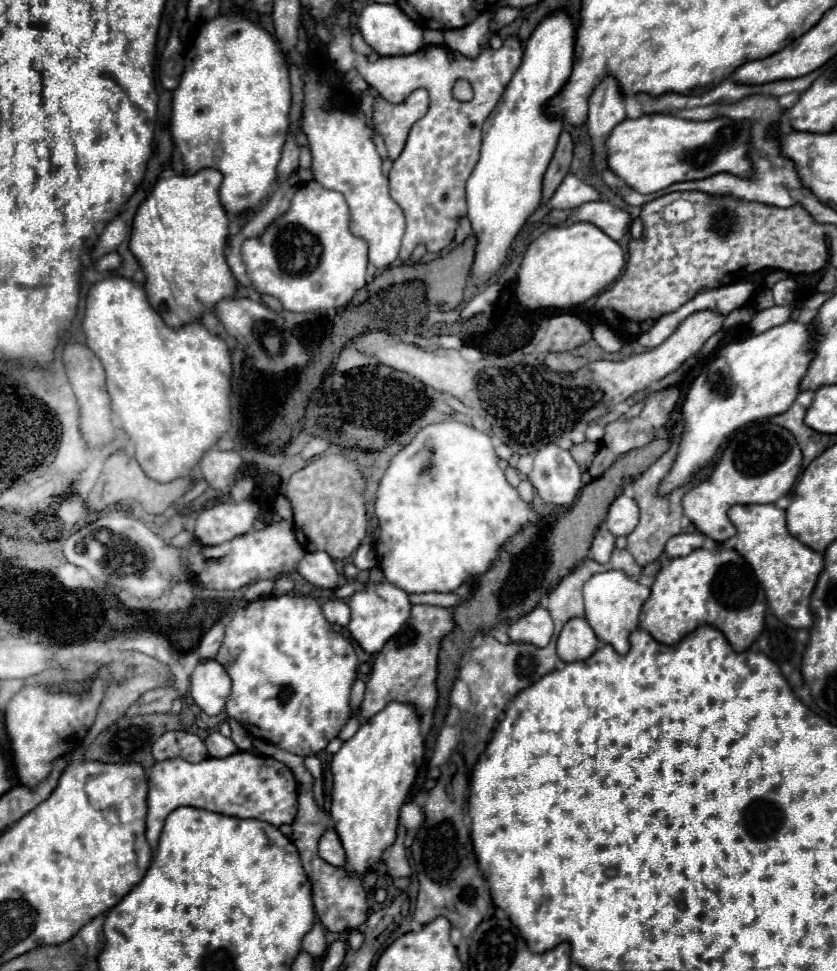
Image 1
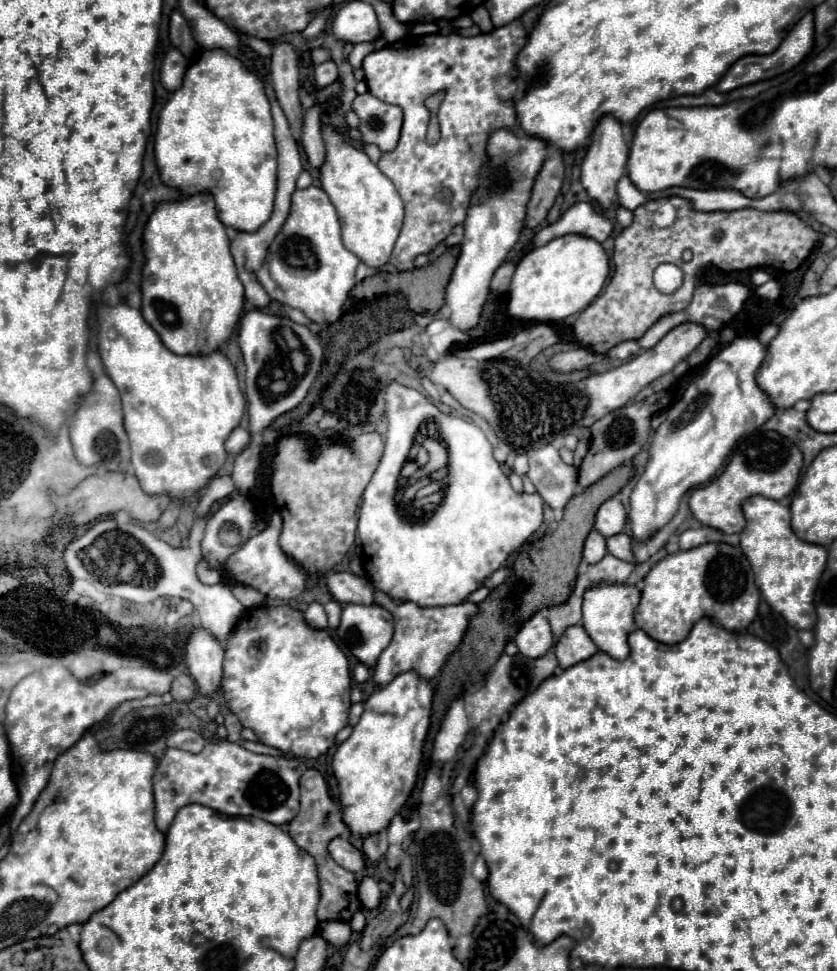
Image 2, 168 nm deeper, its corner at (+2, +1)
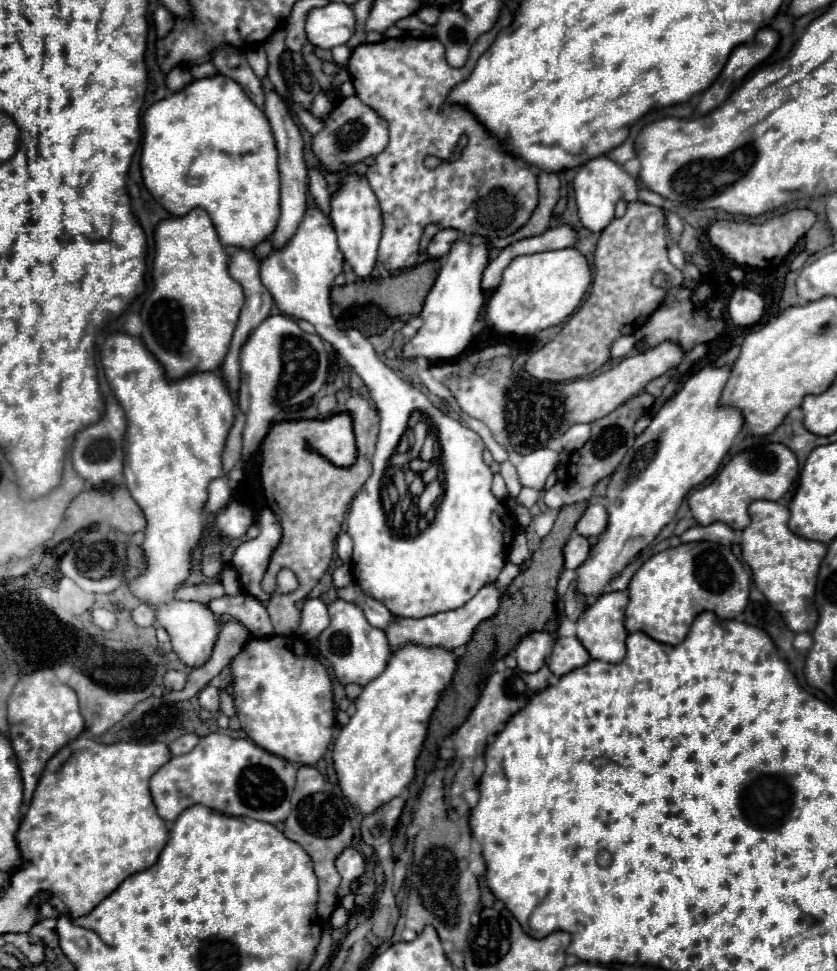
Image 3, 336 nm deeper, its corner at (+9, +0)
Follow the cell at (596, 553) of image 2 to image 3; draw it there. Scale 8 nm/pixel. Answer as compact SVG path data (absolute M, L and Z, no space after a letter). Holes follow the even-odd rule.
M573 534L565 548L563 548L563 558L565 558L565 568L577 568L579 564L583 564L589 556L589 542L585 536L579 536L579 534Z

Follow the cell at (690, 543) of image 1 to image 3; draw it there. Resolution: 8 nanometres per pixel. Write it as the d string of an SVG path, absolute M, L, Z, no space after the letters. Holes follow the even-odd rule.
M715 522L709 526L693 526L683 532L681 542L697 542L697 540L707 540L707 542L717 542L723 546L731 546L737 542L737 534L733 528L729 528L723 522Z

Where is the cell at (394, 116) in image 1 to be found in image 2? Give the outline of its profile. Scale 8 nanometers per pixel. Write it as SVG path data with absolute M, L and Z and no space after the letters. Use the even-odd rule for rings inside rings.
M372 93L358 95L352 109L360 117L360 131L364 143L376 143L382 153L394 151L400 139L404 119L402 109L398 105L376 99Z

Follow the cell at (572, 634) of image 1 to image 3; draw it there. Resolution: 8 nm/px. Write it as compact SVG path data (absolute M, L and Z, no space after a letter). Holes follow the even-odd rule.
M559 638L549 656L547 666L559 678L575 668L585 666L589 660L591 660L589 654L585 652L583 644L577 638Z

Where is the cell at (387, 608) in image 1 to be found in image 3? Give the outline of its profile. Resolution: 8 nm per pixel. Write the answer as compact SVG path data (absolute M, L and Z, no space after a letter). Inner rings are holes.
M333 600L329 604L329 616L331 624L319 634L319 654L327 658L327 662L333 666L335 678L347 686L351 682L365 686L371 680L375 680L387 666L387 660L391 656L391 648L387 644L387 636L383 630L373 628L361 606L357 602L347 602L347 600Z

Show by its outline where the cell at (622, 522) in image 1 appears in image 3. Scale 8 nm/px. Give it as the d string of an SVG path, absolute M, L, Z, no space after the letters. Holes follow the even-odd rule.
M591 502L583 516L579 518L577 526L575 526L575 532L581 534L581 536L599 536L607 526L607 510L603 504L599 502Z

